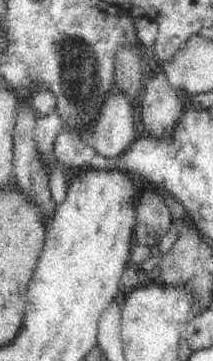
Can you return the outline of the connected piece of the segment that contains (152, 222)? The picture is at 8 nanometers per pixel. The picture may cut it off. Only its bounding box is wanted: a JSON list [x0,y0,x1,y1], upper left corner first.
[133,191,174,245]

